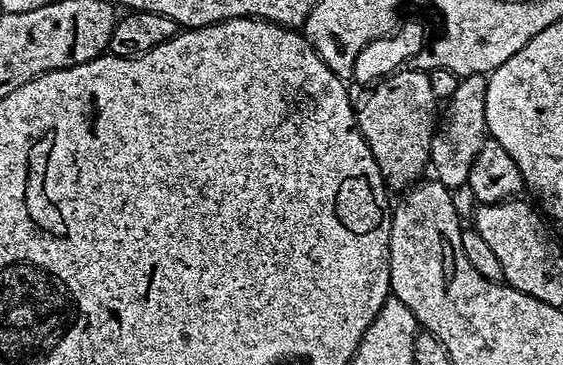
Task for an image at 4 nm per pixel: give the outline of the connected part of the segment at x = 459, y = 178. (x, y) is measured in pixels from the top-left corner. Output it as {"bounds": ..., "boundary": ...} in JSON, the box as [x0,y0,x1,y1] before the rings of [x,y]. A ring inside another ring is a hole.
{"bounds":[429,73,487,190],"boundary":[[[484,73],[462,77],[457,83],[455,93],[447,101],[449,113],[442,117],[440,126],[434,129],[429,147],[430,167],[434,177],[447,189],[458,190],[457,188],[463,188],[468,183],[470,166],[487,139],[487,80]]]}

